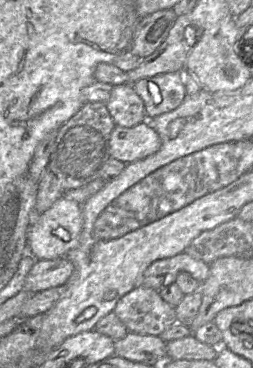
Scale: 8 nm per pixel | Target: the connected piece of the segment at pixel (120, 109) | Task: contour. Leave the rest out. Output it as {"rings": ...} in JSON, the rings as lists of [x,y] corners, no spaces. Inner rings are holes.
{"rings":[[[131,84],[113,86],[105,104],[117,126],[130,128],[146,119],[144,102]]]}

